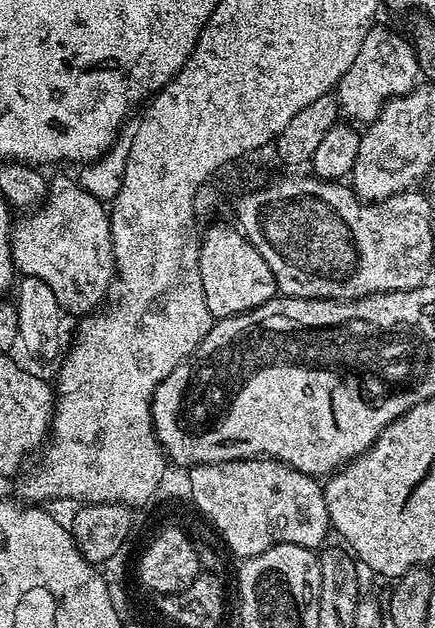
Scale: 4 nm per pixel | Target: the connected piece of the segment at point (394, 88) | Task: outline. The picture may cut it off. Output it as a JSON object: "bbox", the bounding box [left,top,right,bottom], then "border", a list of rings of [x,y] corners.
{"bbox":[336,29,419,127],"border":[[[370,29],[368,35],[364,35],[364,43],[360,46],[360,52],[356,54],[352,67],[348,67],[348,71],[336,86],[338,105],[346,116],[343,118],[347,122],[365,127],[376,119],[376,115],[380,115],[382,108],[393,97],[404,95],[419,84],[419,81],[418,55],[413,44],[390,29]]]}

